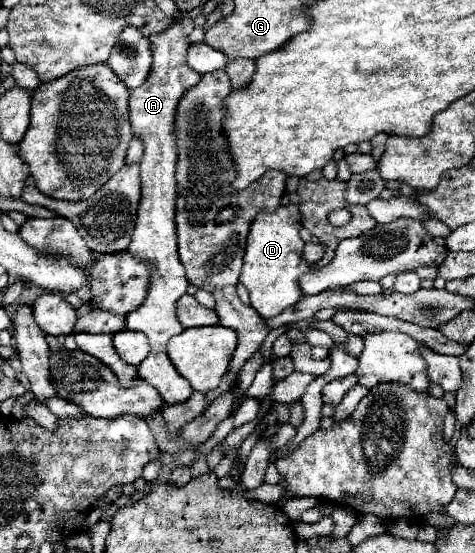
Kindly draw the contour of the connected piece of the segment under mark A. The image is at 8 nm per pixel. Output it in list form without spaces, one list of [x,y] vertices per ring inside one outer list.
[[[175,23],[175,27],[169,27],[167,31],[153,35],[151,41],[153,41],[151,43],[151,51],[153,51],[151,73],[139,89],[131,91],[131,97],[129,97],[129,121],[133,125],[133,131],[141,137],[145,145],[145,153],[141,159],[141,203],[139,203],[139,213],[137,213],[137,225],[135,225],[133,239],[127,251],[131,251],[139,259],[155,261],[155,275],[151,281],[147,299],[143,301],[143,305],[131,311],[125,321],[127,321],[127,329],[145,333],[151,345],[149,355],[139,365],[139,377],[145,379],[149,385],[153,385],[167,405],[175,405],[175,403],[187,401],[193,391],[191,391],[191,385],[175,371],[165,351],[167,341],[173,335],[179,335],[185,331],[175,315],[175,305],[187,293],[187,287],[189,287],[189,283],[185,283],[185,269],[177,253],[177,229],[175,229],[177,147],[175,147],[173,121],[175,121],[175,107],[183,91],[199,83],[201,75],[197,71],[191,71],[191,67],[187,67],[185,55],[189,49],[189,41],[183,35],[181,23]]]

